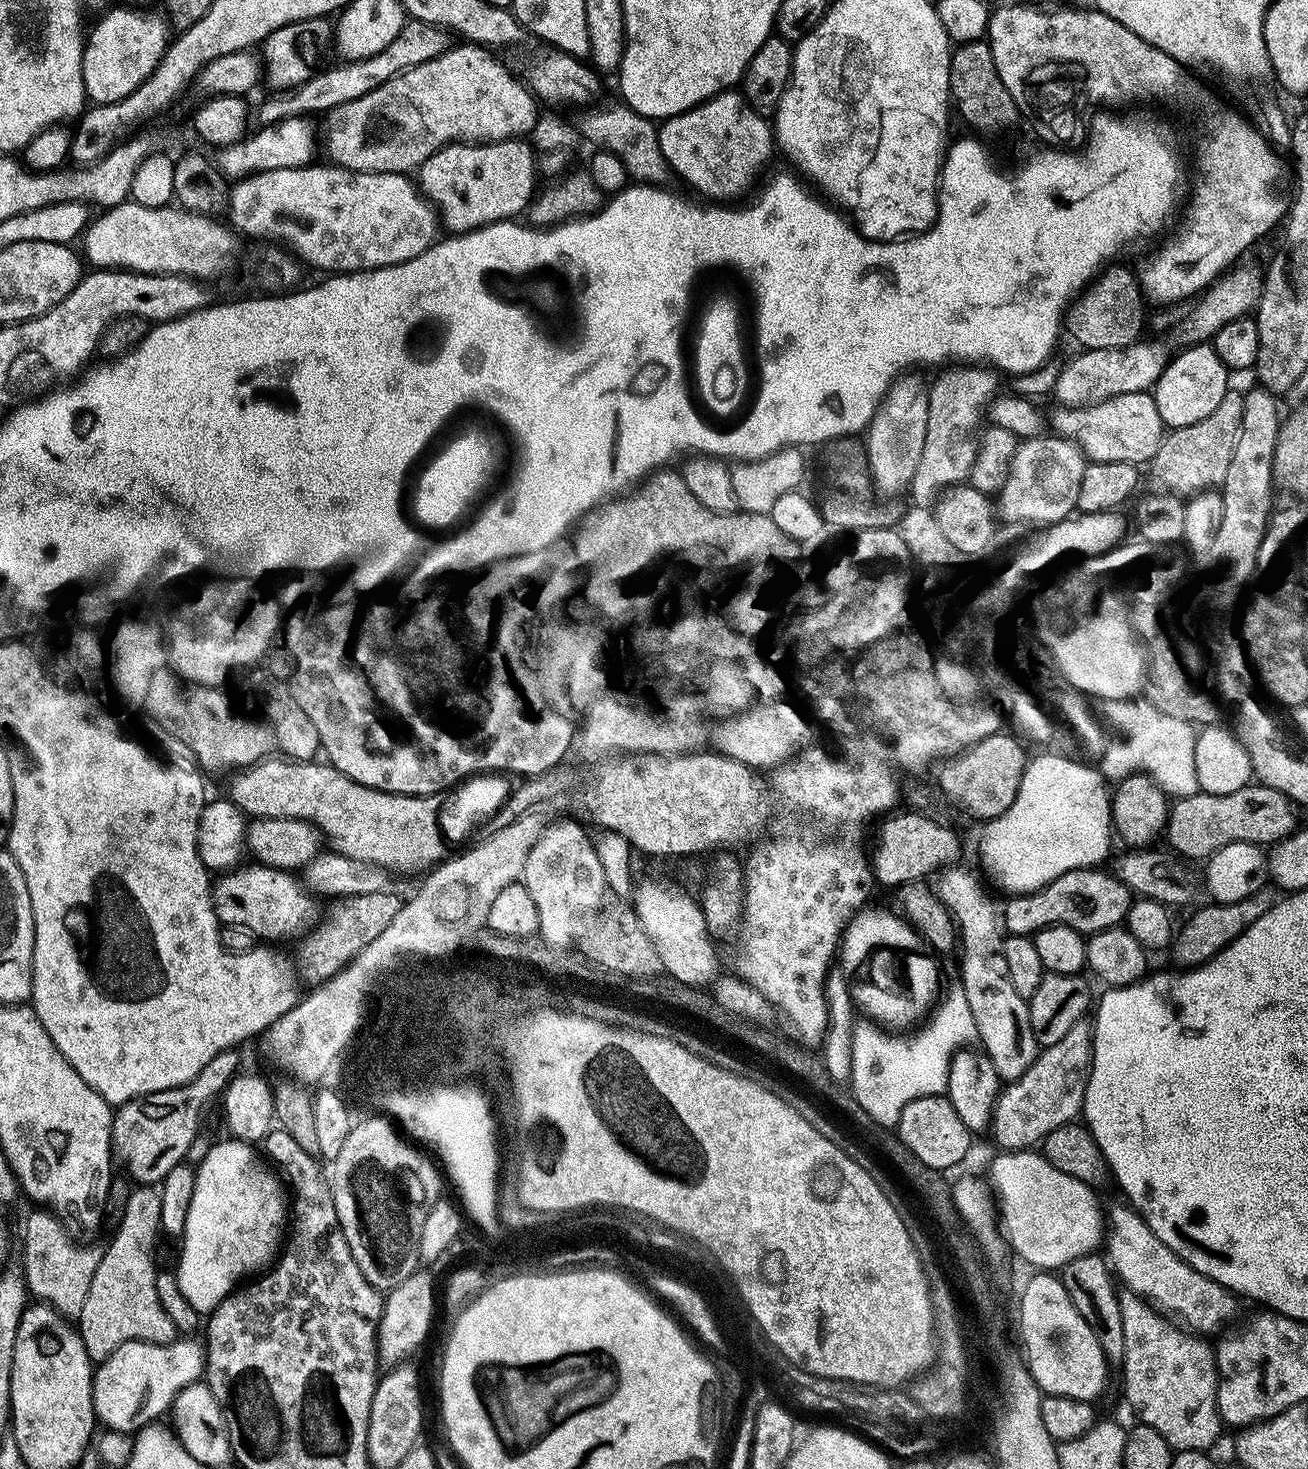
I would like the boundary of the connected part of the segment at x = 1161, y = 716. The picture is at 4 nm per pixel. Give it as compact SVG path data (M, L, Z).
M1112 698L1116 700L1112 700L1108 704L1108 720L1106 716L1106 724L1107 727L1110 729L1111 735L1112 732L1116 736L1120 736L1117 738L1116 741L1109 743L1107 747L1104 749L1103 756L1099 757L1098 760L1098 768L1100 772L1104 774L1105 777L1109 781L1112 782L1119 782L1121 780L1125 780L1127 776L1133 776L1136 772L1143 772L1145 776L1150 776L1152 781L1158 785L1158 787L1164 791L1169 797L1172 798L1179 798L1182 796L1193 796L1195 792L1200 791L1200 787L1198 786L1198 774L1194 770L1194 746L1196 745L1196 733L1197 729L1193 727L1193 725L1189 724L1188 721L1183 720L1180 716L1176 715L1175 712L1169 710L1167 707L1161 706L1159 708L1156 704L1151 704L1148 701L1148 698Z

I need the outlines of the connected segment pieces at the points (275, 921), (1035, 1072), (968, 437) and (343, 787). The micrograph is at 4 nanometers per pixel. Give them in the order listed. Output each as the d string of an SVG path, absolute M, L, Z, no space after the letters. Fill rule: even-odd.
M253 863L252 868L237 866L215 877L212 887L212 905L221 925L246 926L252 934L264 940L284 940L287 936L293 938L309 931L317 923L317 897L304 886L299 879L295 880L292 872L284 872L281 868L266 868L263 864Z
M1084 1022L1070 1026L1059 1042L1041 1047L1036 1061L1017 1080L1005 1083L997 1095L990 1125L997 1149L1031 1149L1050 1130L1073 1123L1084 1106L1084 1083L1088 1080L1091 1061L1092 1030Z
M962 364L945 367L939 372L941 373L938 378L933 379L929 385L928 423L922 458L919 459L913 480L908 487L909 493L912 492L911 501L918 506L933 505L945 488L967 481L970 467L973 466L974 458L977 457L979 441L975 439L975 436L981 427L985 407L994 399L1000 388L997 384L1000 378L999 373L988 366L978 365L978 372L976 372L976 364Z
M265 758L248 768L231 773L227 799L231 800L245 817L294 818L312 824L330 843L331 851L359 862L374 863L387 870L401 868L412 872L415 868L431 869L445 859L446 841L439 828L437 801L431 796L403 796L393 792L374 790L362 786L346 774L342 774L333 764L312 760L290 760L287 758Z

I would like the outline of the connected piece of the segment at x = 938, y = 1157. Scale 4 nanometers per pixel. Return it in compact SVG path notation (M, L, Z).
M947 1095L923 1096L910 1102L902 1110L894 1125L894 1131L901 1142L925 1164L926 1167L947 1170L960 1164L972 1148L973 1133L958 1118L958 1110L948 1101Z

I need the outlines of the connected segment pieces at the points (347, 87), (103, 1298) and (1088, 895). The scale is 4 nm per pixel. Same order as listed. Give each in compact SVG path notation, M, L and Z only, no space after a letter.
M418 20L405 23L398 38L394 38L394 42L386 46L386 50L365 60L337 63L337 68L328 68L325 72L317 70L312 73L306 83L293 89L277 91L272 95L274 97L266 99L261 104L258 110L259 123L261 125L274 124L290 116L313 114L312 112L327 114L333 108L342 106L346 102L354 102L354 98L362 98L362 94L382 86L388 80L393 80L401 72L406 72L419 64L425 64L435 56L441 56L450 47L448 39L450 36L445 29L436 28L432 24L423 24Z
M140 1260L136 1264L140 1273L120 1272L111 1276L107 1267L101 1266L90 1282L90 1294L82 1305L82 1314L78 1321L78 1331L93 1361L99 1362L122 1342L141 1340L151 1344L169 1344L177 1339L178 1333L170 1314L162 1310L162 1304L156 1297L156 1281L144 1271L148 1264Z
M1099 867L1072 869L1061 877L1055 878L1052 882L1037 892L1022 893L1013 895L1008 901L1009 904L1002 908L1002 923L1011 935L1035 937L1037 932L1057 924L1058 926L1070 926L1074 930L1085 934L1101 932L1107 928L1121 927L1128 919L1128 911L1134 901L1134 893L1124 885L1111 871L1102 871Z

